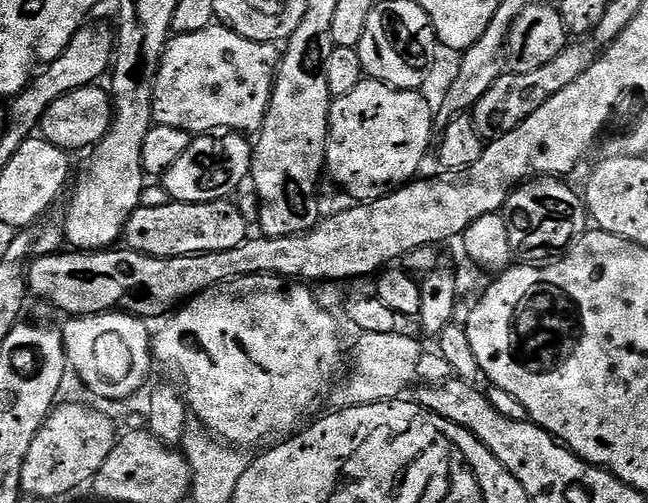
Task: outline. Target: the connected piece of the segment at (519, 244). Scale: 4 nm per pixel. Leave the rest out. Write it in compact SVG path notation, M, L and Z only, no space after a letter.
M533 178L521 184L509 194L502 215L513 253L521 252L528 262L544 262L553 254L563 253L584 235L590 224L581 193L560 178Z

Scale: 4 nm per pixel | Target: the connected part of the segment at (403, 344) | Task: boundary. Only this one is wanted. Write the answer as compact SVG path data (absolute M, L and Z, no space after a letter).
M363 333L359 337L356 349L352 352L352 369L348 372L348 381L339 388L333 387L330 392L331 407L353 408L363 404L377 404L387 400L399 400L405 395L408 387L413 387L418 370L418 358L422 351L419 339L400 334Z

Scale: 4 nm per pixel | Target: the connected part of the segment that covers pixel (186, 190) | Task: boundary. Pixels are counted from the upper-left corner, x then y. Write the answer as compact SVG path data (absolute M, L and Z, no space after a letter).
M225 131L223 134L200 134L192 141L182 158L170 166L162 177L169 201L177 204L205 204L227 200L252 171L253 141L247 135Z

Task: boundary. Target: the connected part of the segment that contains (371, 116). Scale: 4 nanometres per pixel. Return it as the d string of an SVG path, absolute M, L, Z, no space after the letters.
M365 78L360 81L358 86L354 86L354 90L350 90L350 94L342 94L335 97L332 101L332 109L330 110L330 118L328 119L328 149L324 155L324 163L326 165L327 175L332 175L332 180L340 188L345 188L350 195L353 196L353 201L367 202L377 200L386 194L396 191L397 188L403 188L405 184L417 179L420 167L424 164L424 155L428 152L428 147L433 147L434 132L432 136L432 128L434 129L434 108L433 105L428 105L426 101L420 97L421 93L416 90L406 88L392 88L389 84L383 84L381 80Z

